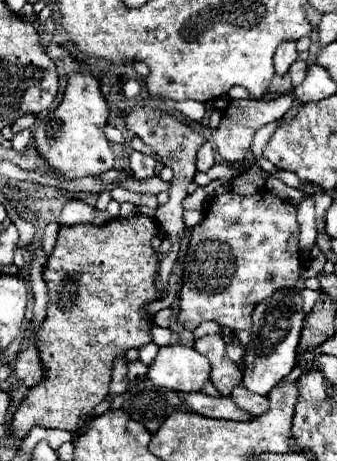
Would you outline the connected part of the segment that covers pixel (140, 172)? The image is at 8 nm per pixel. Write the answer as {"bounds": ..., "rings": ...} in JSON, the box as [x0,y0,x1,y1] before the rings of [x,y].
{"bounds":[128,151,156,181],"rings":[[[132,151],[130,157],[128,157],[128,163],[130,163],[132,175],[134,175],[138,181],[148,179],[148,177],[154,175],[154,167],[156,167],[156,157],[154,157],[154,155],[144,155],[144,153]]]}

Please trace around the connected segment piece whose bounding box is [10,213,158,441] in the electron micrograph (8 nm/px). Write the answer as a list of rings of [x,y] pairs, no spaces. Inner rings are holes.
[[[140,213],[128,219],[114,219],[106,225],[60,227],[56,245],[44,267],[44,281],[50,293],[50,303],[46,309],[46,319],[36,333],[36,347],[44,367],[44,377],[38,385],[28,389],[10,421],[10,433],[16,441],[22,441],[34,425],[40,425],[44,429],[72,431],[80,415],[90,413],[108,395],[114,357],[130,347],[140,349],[142,345],[152,341],[152,321],[144,305],[154,301],[158,295],[158,289],[154,287],[158,257],[150,245],[156,233],[156,221]]]

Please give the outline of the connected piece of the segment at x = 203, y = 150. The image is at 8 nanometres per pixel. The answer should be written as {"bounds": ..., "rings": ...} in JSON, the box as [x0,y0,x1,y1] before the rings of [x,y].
{"bounds":[196,141,214,172],"rings":[[[206,141],[197,152],[196,168],[198,172],[207,172],[214,165],[214,149],[212,143]]]}

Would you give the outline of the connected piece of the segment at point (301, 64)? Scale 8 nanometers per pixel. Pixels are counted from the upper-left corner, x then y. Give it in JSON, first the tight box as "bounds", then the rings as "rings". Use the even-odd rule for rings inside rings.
{"bounds":[288,59,308,87],"rings":[[[296,59],[296,63],[292,63],[292,67],[290,67],[288,73],[290,73],[290,79],[292,79],[292,85],[294,85],[294,87],[304,81],[306,69],[308,69],[308,65],[306,65],[306,61],[302,61],[302,59]]]}

